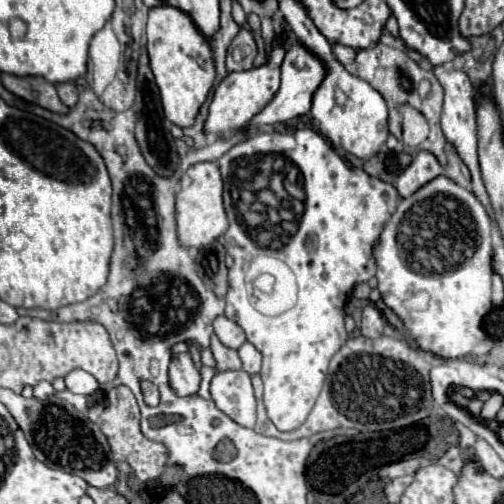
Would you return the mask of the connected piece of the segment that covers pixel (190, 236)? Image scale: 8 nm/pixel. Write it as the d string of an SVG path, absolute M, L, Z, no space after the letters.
M196 163L180 179L180 191L176 193L176 227L182 247L204 249L212 245L226 229L228 219L222 205L222 179L216 163Z

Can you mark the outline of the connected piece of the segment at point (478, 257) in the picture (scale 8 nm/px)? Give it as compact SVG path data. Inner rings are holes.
M438 175L436 179L432 179L430 183L426 183L424 187L420 187L414 195L402 199L394 211L394 215L390 217L390 221L384 225L378 241L374 243L374 261L376 261L376 279L378 279L378 291L382 295L382 301L402 319L404 329L410 333L412 341L428 351L434 353L438 357L444 359L458 359L458 357L468 357L472 355L472 349L482 343L486 339L486 333L482 329L482 319L484 315L492 309L492 299L490 299L490 285L492 285L492 245L490 245L490 219L488 213L484 211L482 203L476 199L474 193L470 193L468 189L456 185L452 179L448 179L446 175Z

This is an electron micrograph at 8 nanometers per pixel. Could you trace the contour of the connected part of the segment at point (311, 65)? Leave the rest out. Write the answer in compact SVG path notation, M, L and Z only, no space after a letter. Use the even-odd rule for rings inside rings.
M290 31L284 37L286 37L286 43L284 43L286 57L282 63L282 85L280 85L278 93L274 95L274 99L258 115L252 117L246 131L256 131L256 129L262 129L264 125L274 125L274 123L282 123L282 121L306 115L312 105L312 93L318 89L318 85L324 79L324 65L320 63L320 59L316 55L312 55L310 51L306 51L302 45L298 45Z

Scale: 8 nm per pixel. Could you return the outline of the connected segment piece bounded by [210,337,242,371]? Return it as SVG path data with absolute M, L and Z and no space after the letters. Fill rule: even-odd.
M212 337L212 345L210 345L214 359L216 359L216 369L218 371L238 371L242 367L240 357L234 349L224 347L216 337Z

